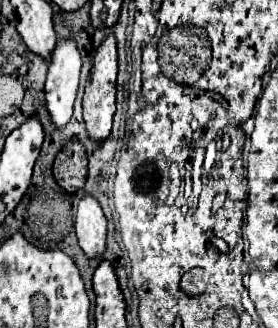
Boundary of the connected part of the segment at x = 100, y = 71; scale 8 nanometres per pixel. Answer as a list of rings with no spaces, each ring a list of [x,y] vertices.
[[[108,36],[102,46],[96,50],[94,66],[90,70],[90,80],[86,82],[82,108],[84,108],[84,124],[92,142],[100,144],[110,136],[112,116],[114,116],[114,96],[116,96],[116,72],[118,72],[118,54],[116,54],[116,38]]]

